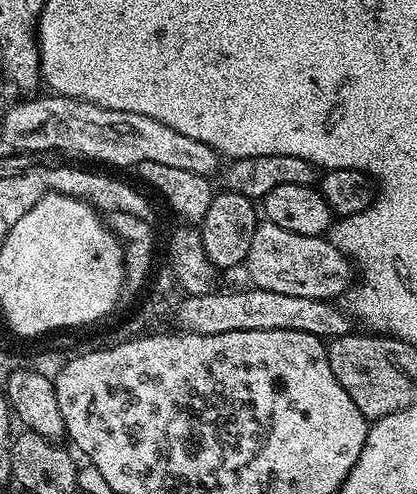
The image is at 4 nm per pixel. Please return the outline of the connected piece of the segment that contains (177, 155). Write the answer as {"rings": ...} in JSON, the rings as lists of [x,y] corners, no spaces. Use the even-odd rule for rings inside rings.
{"rings":[[[51,94],[51,104],[55,104],[55,120],[63,120],[63,124],[55,124],[55,136],[59,136],[59,144],[63,144],[64,157],[84,156],[99,164],[127,170],[141,162],[161,162],[161,166],[174,166],[177,170],[208,178],[220,171],[220,153],[205,146],[205,142],[189,138],[189,134],[181,134],[145,114],[109,110],[87,100],[69,100],[58,94]]]}

